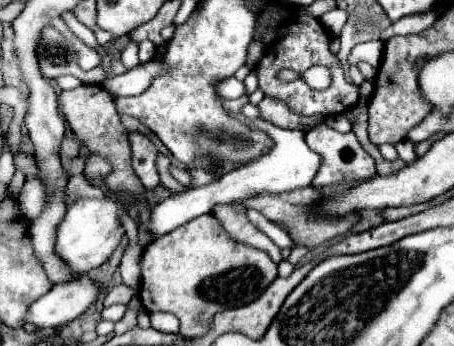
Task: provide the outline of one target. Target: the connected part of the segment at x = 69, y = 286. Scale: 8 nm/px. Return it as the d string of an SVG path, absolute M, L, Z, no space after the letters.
M89 276L75 282L55 284L45 296L29 306L25 324L35 328L63 328L91 306L97 292L99 290Z

